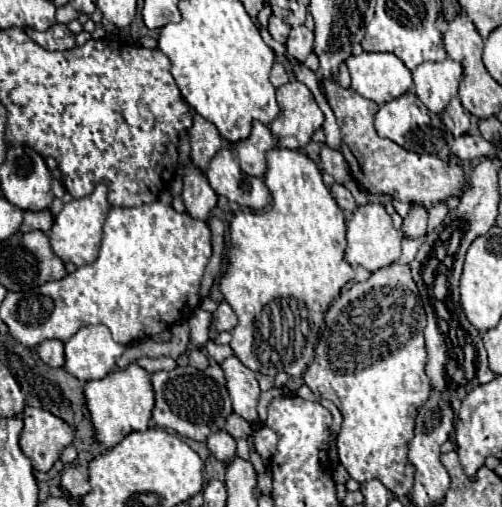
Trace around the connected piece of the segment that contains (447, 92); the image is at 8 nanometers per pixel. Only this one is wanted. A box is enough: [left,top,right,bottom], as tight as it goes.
[412,59,462,115]

